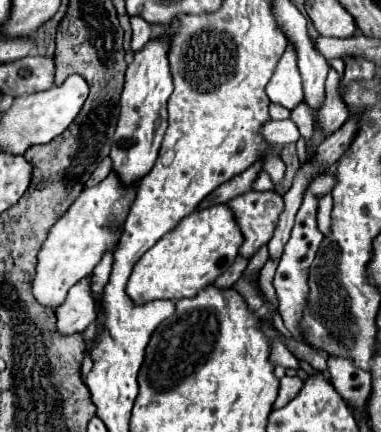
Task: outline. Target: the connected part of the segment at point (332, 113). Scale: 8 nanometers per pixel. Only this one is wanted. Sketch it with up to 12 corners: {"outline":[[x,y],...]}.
{"outline":[[330,66],[318,122],[330,134],[348,118],[340,76]]}

